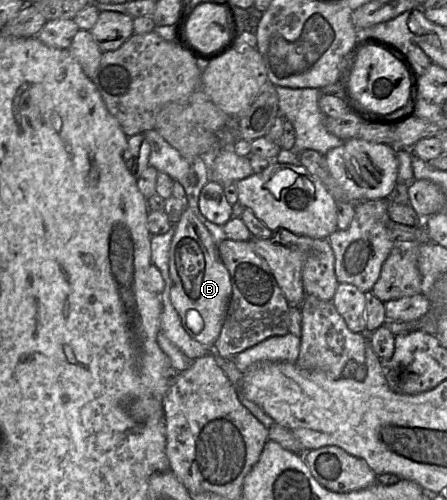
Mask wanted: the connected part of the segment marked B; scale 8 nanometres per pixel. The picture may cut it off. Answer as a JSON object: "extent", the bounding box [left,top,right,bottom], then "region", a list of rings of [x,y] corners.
{"extent":[169,206,231,349],"region":[[[189,206],[184,208],[175,225],[169,259],[170,299],[187,333],[202,345],[213,349],[231,297],[230,275],[218,255],[216,242]]]}

